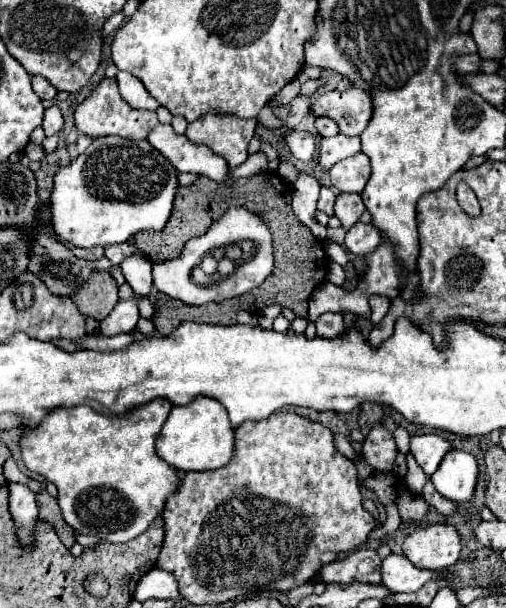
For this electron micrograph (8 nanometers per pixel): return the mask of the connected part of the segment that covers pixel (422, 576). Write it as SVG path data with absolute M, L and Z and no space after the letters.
M390 554L382 560L382 584L392 592L416 592L420 590L430 578L452 578L450 572L434 572L434 570L420 570L410 564L408 558L400 554Z

